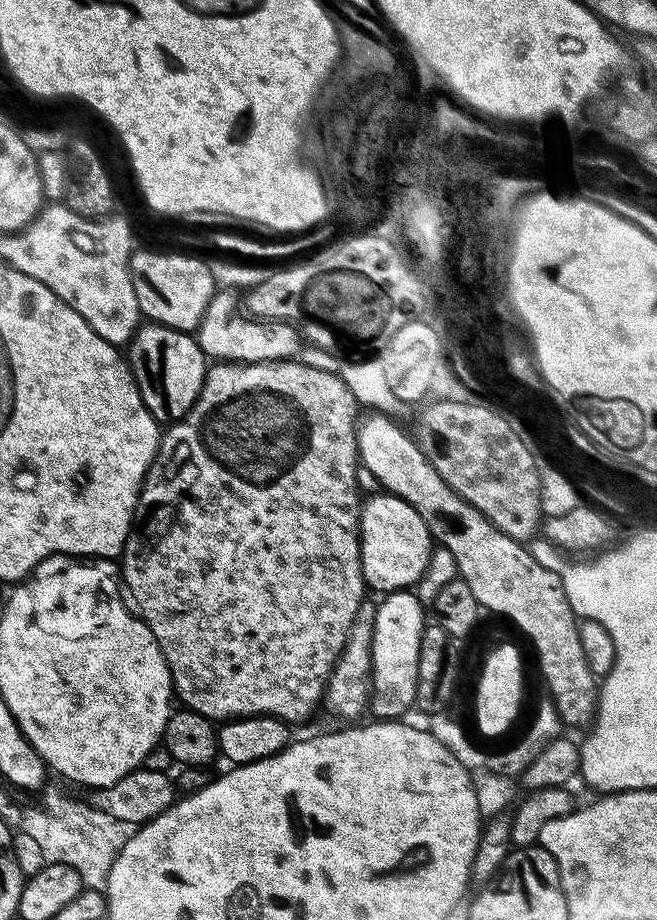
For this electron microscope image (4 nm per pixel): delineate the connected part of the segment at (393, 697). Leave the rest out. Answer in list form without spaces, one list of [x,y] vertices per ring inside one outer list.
[[[412,590],[389,592],[378,603],[372,643],[370,712],[371,715],[376,715],[373,717],[384,722],[403,717],[400,716],[403,712],[411,713],[416,703],[418,646],[422,642],[426,617],[424,608],[414,593]]]

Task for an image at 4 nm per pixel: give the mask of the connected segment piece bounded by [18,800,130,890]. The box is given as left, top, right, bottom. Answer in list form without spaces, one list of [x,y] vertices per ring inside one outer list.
[[[68,800],[53,812],[48,808],[24,808],[18,828],[32,835],[40,844],[47,863],[70,866],[80,875],[81,885],[88,890],[100,890],[107,885],[112,863],[130,835],[130,826],[126,822],[118,821],[91,803],[83,804],[80,800]]]

